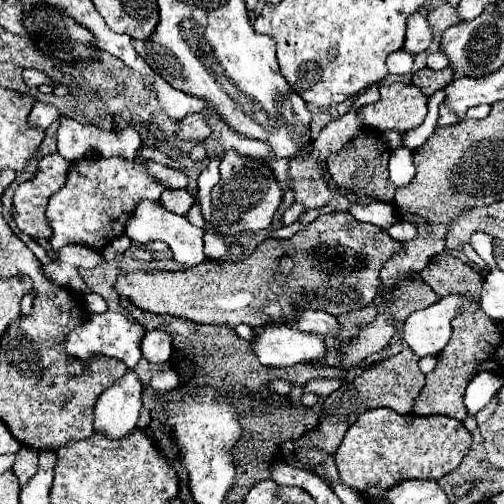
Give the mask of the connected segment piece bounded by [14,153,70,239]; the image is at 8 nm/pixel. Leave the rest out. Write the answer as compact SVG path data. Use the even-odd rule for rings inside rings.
M58 153L46 155L40 159L36 175L14 191L14 221L26 235L34 239L50 239L50 227L46 227L44 209L50 195L62 187L66 179L66 167L70 167L70 161L62 159Z

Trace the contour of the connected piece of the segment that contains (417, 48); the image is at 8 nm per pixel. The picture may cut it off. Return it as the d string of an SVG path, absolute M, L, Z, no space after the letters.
M422 13L412 15L412 17L408 19L408 27L406 27L404 51L408 51L408 53L426 51L432 41L434 41L434 33L432 33L426 17L424 17Z

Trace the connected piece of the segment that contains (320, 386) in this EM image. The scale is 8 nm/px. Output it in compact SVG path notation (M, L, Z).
M314 379L304 385L304 393L316 393L320 397L328 397L332 391L336 391L344 381L336 379Z

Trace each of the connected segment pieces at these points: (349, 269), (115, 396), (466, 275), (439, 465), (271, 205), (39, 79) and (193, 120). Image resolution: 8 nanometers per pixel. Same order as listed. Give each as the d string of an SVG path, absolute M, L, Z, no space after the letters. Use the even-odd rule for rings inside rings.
M334 211L320 215L290 239L262 241L244 261L206 259L192 269L174 273L120 273L114 291L150 313L166 313L196 323L230 327L246 323L260 327L276 321L292 321L298 307L314 307L332 315L366 307L374 301L378 271L390 251L394 251L394 239L384 229L360 223L346 211ZM284 255L290 255L294 261L294 271L288 277L276 273L276 265Z
M130 369L118 383L106 389L94 405L94 431L110 439L126 437L138 421L142 407L142 383Z
M446 257L440 263L428 265L420 273L420 277L438 297L456 293L466 299L474 299L476 303L480 301L480 289L484 285L484 277L456 257Z
M370 409L350 425L334 457L344 485L364 495L370 483L388 487L402 479L436 481L462 463L464 455L470 451L470 443L472 437L468 429L456 419L440 415L420 417L414 413L398 415L392 409Z
M234 149L224 151L220 163L220 181L212 191L214 231L222 237L236 237L242 231L258 233L266 229L282 203L284 189L278 185L266 161L244 157Z
M24 69L24 71L22 71L22 77L24 77L26 85L30 85L30 87L38 87L38 85L42 85L42 83L52 85L52 81L50 81L46 75L42 75L40 71L36 71L36 69Z
M192 113L180 121L180 131L184 139L204 141L212 133L212 127L200 113Z

